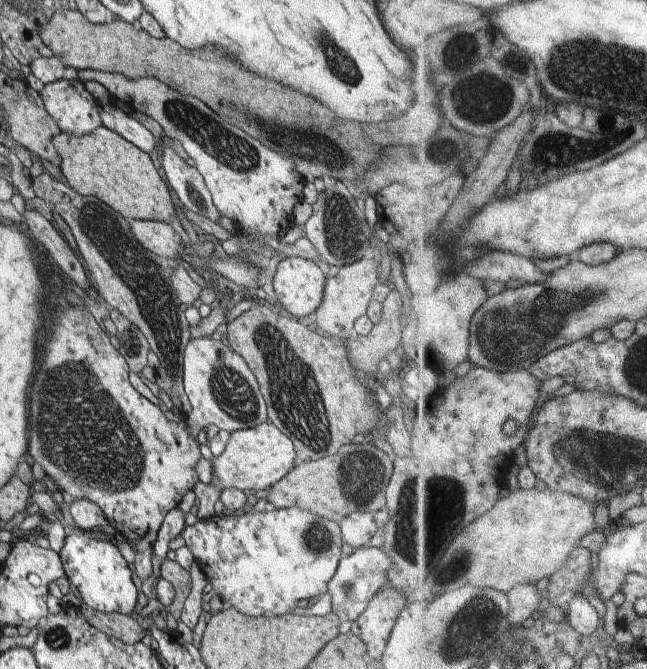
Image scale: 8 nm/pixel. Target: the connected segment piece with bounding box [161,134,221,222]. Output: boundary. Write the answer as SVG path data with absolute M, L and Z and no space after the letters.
M163 134L162 146L162 168L166 174L166 180L170 184L170 188L176 192L178 200L182 202L182 206L206 216L208 220L217 222L221 217L214 206L212 195L206 188L202 175L196 170L196 167L190 166L181 158L170 145L170 138Z

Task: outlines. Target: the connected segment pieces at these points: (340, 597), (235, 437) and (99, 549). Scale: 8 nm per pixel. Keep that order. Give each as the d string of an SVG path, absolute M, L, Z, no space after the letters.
M365 545L358 547L350 555L339 560L338 568L328 581L327 591L331 594L331 612L340 621L353 621L366 610L370 600L384 586L388 586L388 573L392 568L390 556L381 547Z
M260 424L244 430L237 430L229 434L229 440L226 448L213 461L213 479L208 496L210 500L218 500L221 492L230 487L236 487L240 490L268 490L278 482L283 476L286 476L297 464L297 456L294 443L282 434L274 424Z
M74 534L64 538L64 546L59 552L65 576L69 582L77 588L83 602L91 609L99 610L104 613L120 613L130 615L136 610L138 590L132 580L130 564L126 562L114 542L96 540L88 538L86 534Z

